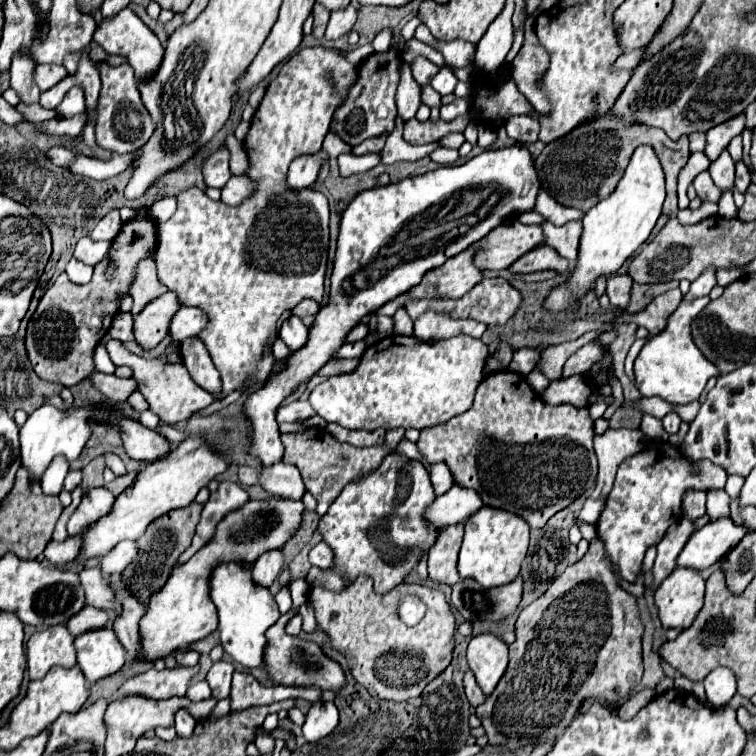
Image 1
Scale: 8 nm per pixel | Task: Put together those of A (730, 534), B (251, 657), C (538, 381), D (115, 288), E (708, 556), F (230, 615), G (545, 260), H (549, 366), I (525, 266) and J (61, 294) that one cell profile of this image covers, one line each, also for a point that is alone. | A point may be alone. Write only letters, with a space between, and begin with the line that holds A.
A E
B F
C
D J
G I
H

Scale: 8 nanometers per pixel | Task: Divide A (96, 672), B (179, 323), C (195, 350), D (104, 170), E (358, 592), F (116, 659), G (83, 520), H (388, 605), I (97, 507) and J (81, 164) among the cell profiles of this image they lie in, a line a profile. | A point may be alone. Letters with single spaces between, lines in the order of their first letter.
A F
B
C
D J
E H
G I

